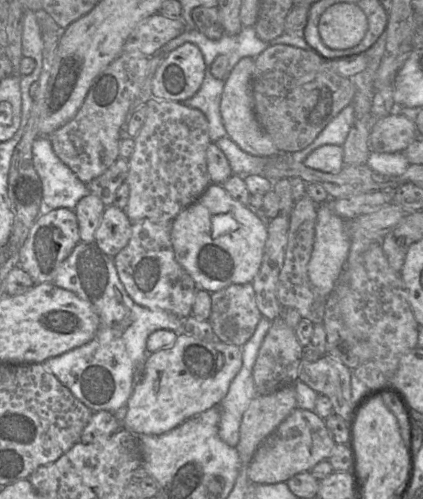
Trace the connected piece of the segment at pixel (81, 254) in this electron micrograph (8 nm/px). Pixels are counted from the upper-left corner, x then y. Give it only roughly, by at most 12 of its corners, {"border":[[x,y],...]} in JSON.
{"border":[[78,243],[53,284],[89,302],[89,342],[43,365],[93,412],[126,406],[148,336],[184,319],[135,303]]}

